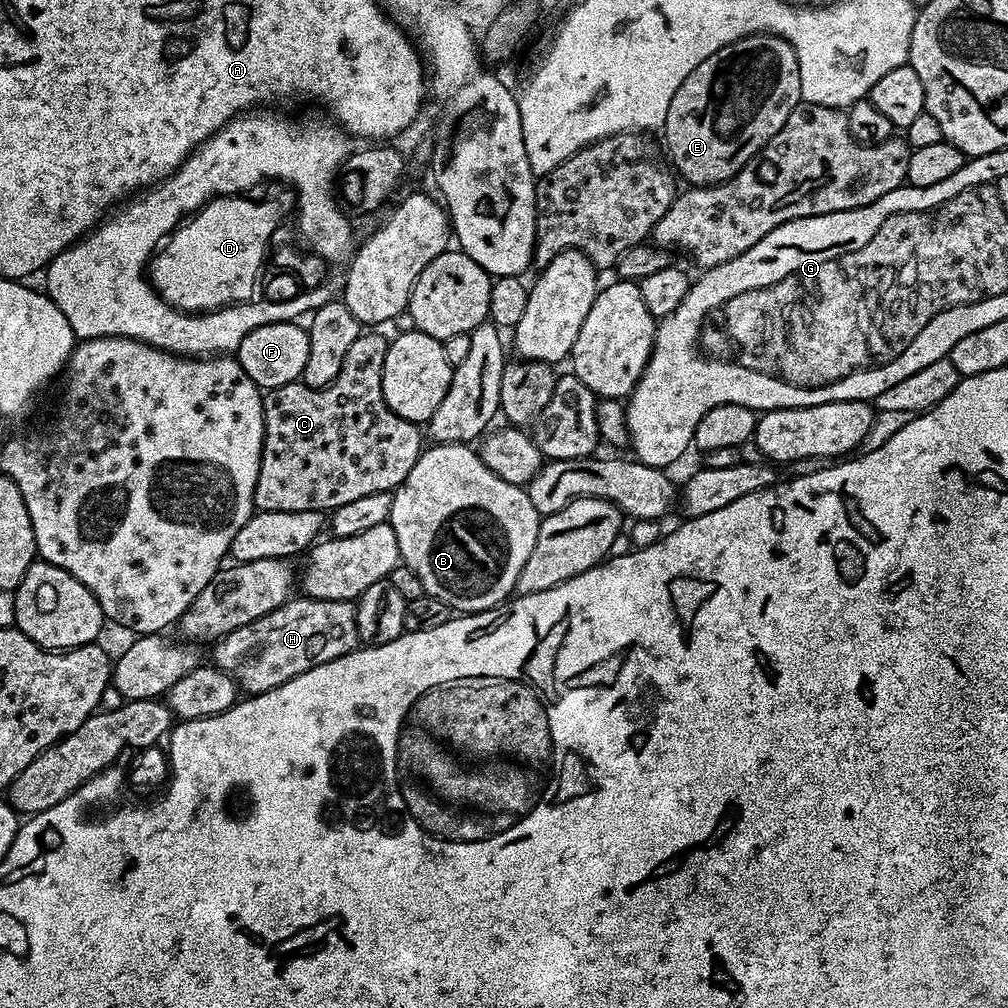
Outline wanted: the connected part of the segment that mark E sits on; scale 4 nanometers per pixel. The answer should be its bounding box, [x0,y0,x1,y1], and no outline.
[662,34,801,188]

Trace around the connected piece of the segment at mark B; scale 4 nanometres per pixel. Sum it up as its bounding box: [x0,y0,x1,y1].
[389,444,540,613]

